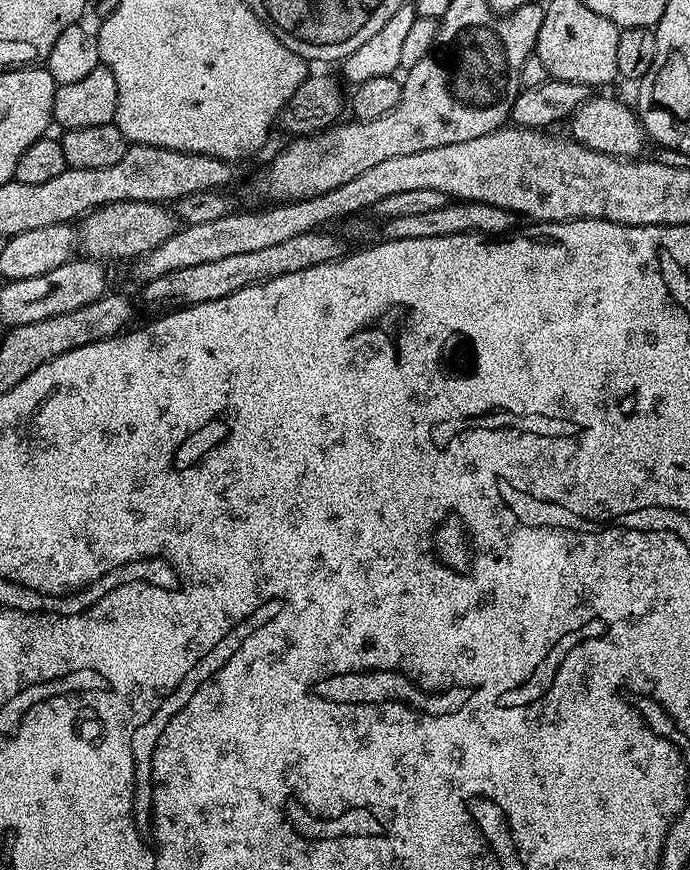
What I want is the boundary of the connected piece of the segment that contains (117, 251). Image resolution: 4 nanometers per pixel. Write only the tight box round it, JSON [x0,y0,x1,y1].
[78,200,178,262]

